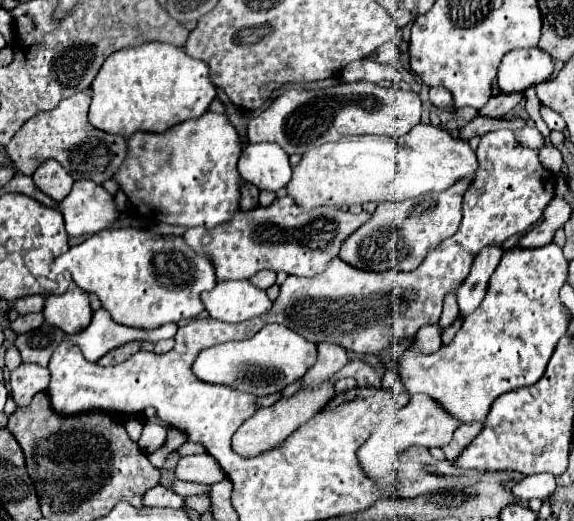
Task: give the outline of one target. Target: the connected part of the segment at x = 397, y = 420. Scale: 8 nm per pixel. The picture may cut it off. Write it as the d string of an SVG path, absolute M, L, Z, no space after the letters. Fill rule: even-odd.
M413 395L411 401L397 411L395 415L387 417L371 435L371 439L359 449L359 461L369 477L373 477L379 483L379 489L383 497L393 497L393 485L395 485L395 473L393 467L397 463L397 453L405 451L411 445L423 445L423 447L443 447L453 439L455 429L461 425L461 421L451 419L435 399L429 395Z

